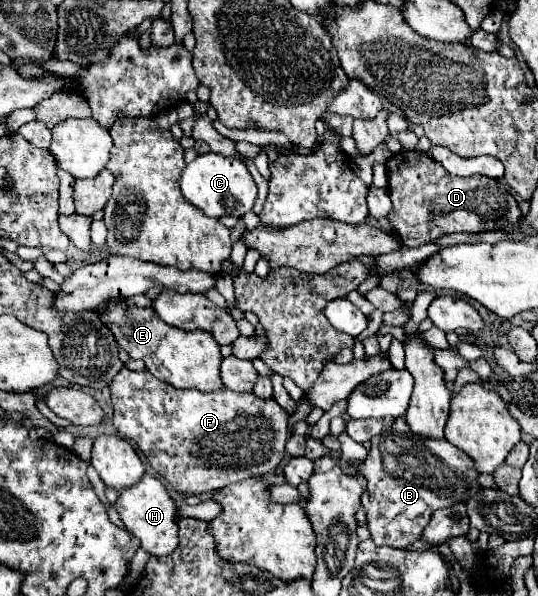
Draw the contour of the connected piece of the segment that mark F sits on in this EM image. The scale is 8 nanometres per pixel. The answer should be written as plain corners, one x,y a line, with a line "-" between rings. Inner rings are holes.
127,367
117,373
109,389
115,409
113,425
117,433
133,441
149,461
151,469
177,491
201,495
247,477
263,477
277,469
285,455
289,413
279,407
273,397
261,399
255,393
235,393
227,387
207,393
199,389
177,389
159,381
147,371
129,371

